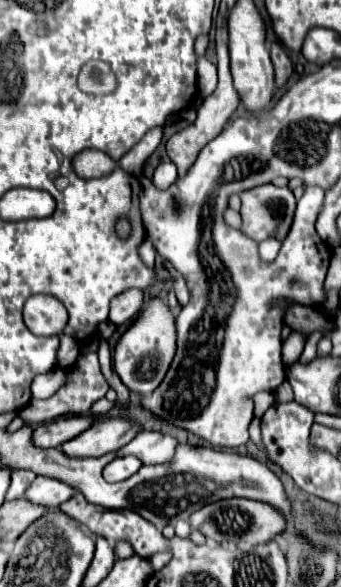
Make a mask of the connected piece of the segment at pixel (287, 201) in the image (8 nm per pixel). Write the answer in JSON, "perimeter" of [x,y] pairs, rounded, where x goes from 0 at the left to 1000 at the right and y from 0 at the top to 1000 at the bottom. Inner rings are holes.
{"perimeter":[[[792,312],[792,315],[710,325],[704,339],[710,339],[710,359],[704,359],[710,363],[710,387],[704,387],[710,397],[739,404],[745,411],[774,411],[792,404],[827,411],[845,400],[862,356],[868,356],[868,339],[845,319],[804,319]]]}

